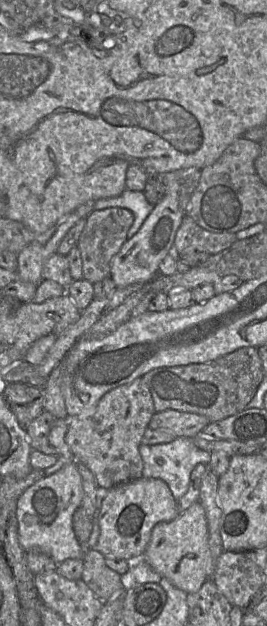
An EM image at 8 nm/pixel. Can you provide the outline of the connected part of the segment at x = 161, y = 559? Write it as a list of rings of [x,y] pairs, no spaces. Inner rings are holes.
[[[198,501],[172,521],[160,522],[153,527],[143,558],[153,570],[176,588],[187,594],[194,593],[214,573],[208,538],[206,513]]]

